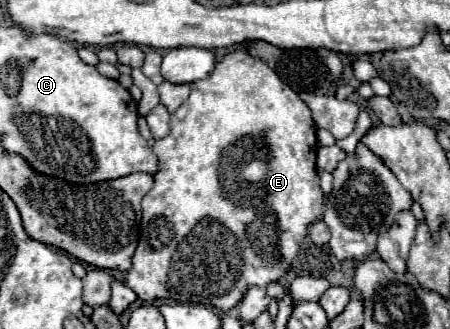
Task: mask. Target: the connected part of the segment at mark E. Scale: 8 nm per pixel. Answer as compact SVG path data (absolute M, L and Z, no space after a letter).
M237 49L229 55L225 55L223 61L219 61L213 69L213 73L203 79L195 81L189 99L171 115L171 131L165 139L157 139L153 145L155 155L159 157L159 173L155 175L153 189L143 197L141 202L142 219L140 223L140 236L135 255L133 255L133 267L125 273L123 283L129 285L139 299L143 301L155 301L155 299L173 299L181 303L205 303L219 309L231 309L235 307L245 291L249 287L265 287L271 281L279 281L289 273L289 267L299 251L301 239L307 235L307 225L313 223L323 215L325 209L325 195L319 187L319 177L315 171L315 153L317 153L317 137L313 127L311 111L309 107L299 99L299 95L285 85L277 73L267 67L263 61L253 59L249 53Z

